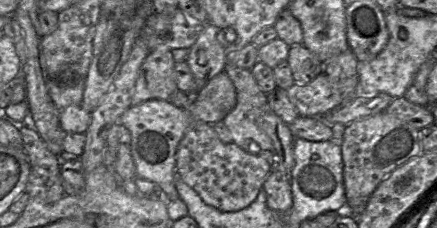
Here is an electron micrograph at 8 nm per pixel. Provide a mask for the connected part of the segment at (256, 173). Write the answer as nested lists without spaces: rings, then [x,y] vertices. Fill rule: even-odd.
[[[197,121],[187,129],[176,151],[176,174],[208,205],[223,212],[248,207],[257,197],[272,164],[234,142],[222,142],[211,124]]]

